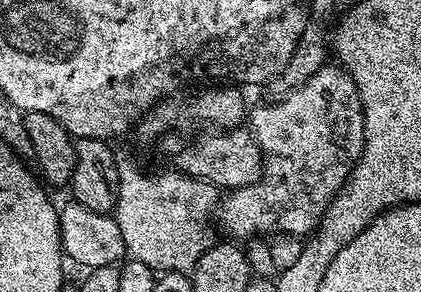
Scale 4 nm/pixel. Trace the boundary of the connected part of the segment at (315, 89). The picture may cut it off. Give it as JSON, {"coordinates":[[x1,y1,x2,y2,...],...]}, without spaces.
{"coordinates":[[341,65,321,66,305,83,284,91,283,98,282,102,265,102,248,111,247,126,259,144,263,161,257,180,249,186,228,191,220,199,215,222,217,218,230,239,249,240,254,236,267,236,263,234,312,235,331,200,340,194,354,164,361,158,361,149,365,146,365,113,355,80]]}

